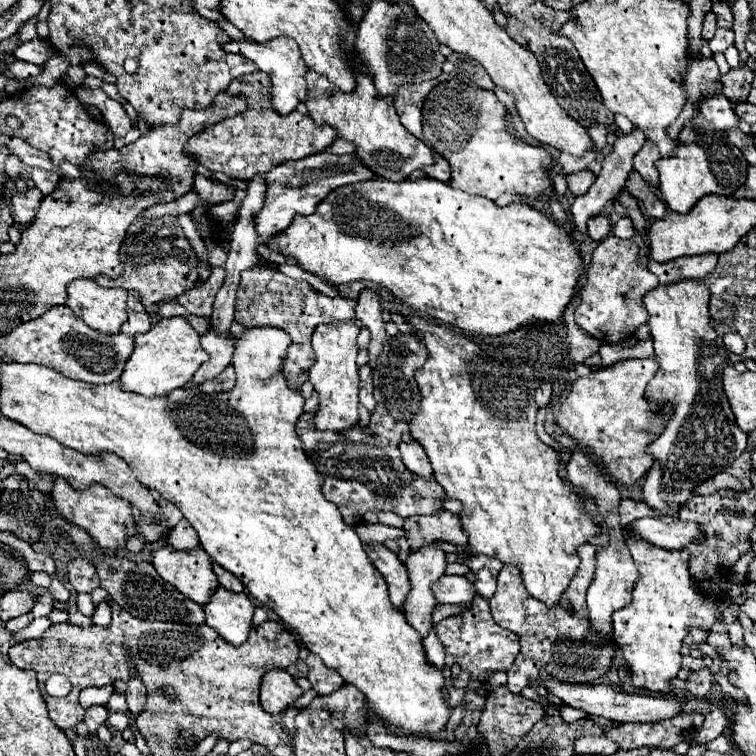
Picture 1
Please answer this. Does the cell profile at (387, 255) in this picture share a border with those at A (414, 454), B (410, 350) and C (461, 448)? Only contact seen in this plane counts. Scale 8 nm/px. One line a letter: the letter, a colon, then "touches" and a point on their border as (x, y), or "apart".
A: apart
B: apart
C: touches (481, 332)

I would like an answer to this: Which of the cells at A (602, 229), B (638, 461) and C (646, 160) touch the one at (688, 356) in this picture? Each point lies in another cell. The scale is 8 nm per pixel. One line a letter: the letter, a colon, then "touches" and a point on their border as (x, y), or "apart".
A: apart
B: touches (648, 453)
C: apart

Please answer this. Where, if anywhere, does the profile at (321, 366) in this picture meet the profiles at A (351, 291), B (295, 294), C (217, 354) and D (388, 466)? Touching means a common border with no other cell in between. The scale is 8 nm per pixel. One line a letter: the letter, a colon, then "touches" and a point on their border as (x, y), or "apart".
A: apart
B: touches (312, 350)
C: apart
D: touches (330, 431)

